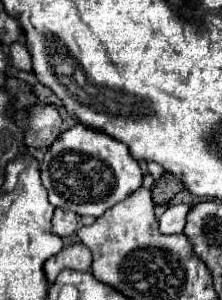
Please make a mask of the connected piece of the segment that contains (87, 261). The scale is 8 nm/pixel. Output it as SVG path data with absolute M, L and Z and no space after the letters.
M71 244L63 248L59 254L51 256L43 266L47 282L53 284L59 272L65 268L71 268L77 272L91 272L91 252L83 244Z

